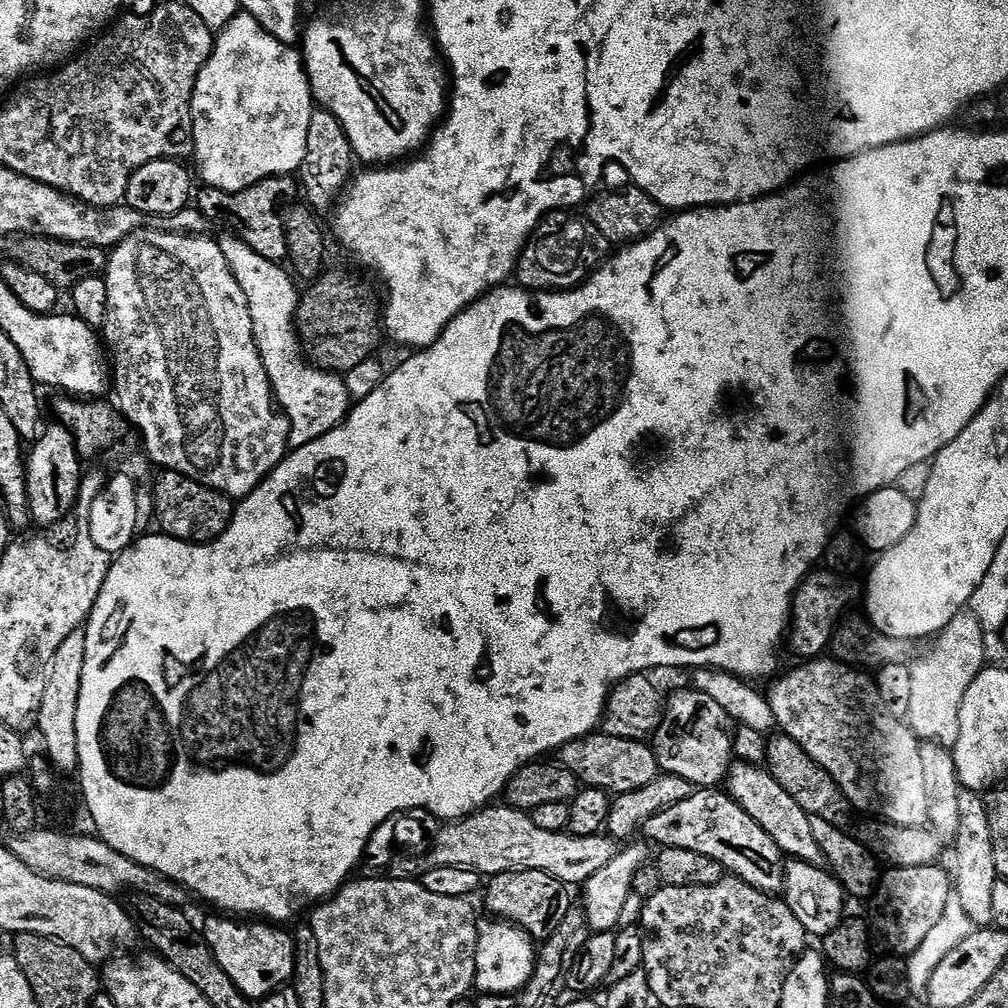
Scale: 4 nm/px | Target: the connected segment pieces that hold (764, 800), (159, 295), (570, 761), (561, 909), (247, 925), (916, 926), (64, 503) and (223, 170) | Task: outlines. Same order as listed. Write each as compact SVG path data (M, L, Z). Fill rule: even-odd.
M750 758L733 763L728 772L726 791L734 802L738 802L738 806L742 806L742 810L746 810L746 814L750 814L750 818L754 818L754 822L758 822L758 826L762 826L762 830L766 830L766 834L770 834L770 838L774 838L785 857L811 864L824 864L822 846L818 846L814 830L810 827L812 817L806 810L802 810L802 806L798 806L798 802L794 802L794 798L790 798L790 794L786 794L786 790L782 790L767 767L750 764Z
M141 230L130 234L130 238L111 249L108 267L103 273L108 295L108 313L104 319L102 339L110 353L114 373L114 396L120 399L119 411L131 427L133 424L140 431L140 436L144 439L143 451L149 461L155 467L157 464L157 469L186 474L186 478L194 478L194 482L205 484L207 488L222 492L229 498L243 498L267 480L270 473L288 455L290 426L272 394L266 366L262 366L262 358L254 342L254 322L250 322L250 306L246 302L246 294L242 294L242 286L238 286L230 266L226 266L226 254L222 254L219 243L215 239L207 240L208 238L204 234Z
M599 730L593 732L591 736L583 736L574 742L563 744L558 750L558 763L573 772L581 785L597 788L613 797L630 794L630 790L642 790L642 786L648 786L650 782L654 782L656 776L661 775L660 763L651 743L630 738L610 738L605 732Z
M521 870L520 872L503 872L491 877L487 881L486 891L483 893L488 908L493 917L501 921L514 924L533 941L543 942L562 926L562 918L570 914L574 906L572 900L573 889L563 884L558 878L546 874L542 870Z
M212 914L202 924L204 940L210 946L218 966L226 970L230 982L248 1000L265 1000L270 994L285 987L294 974L296 942L291 931L283 932L283 927L272 922L249 922L244 918L233 918L228 914Z
M941 865L891 867L881 875L880 885L873 895L872 926L877 939L892 952L909 956L924 942L932 929L943 919L946 906L954 894L951 875Z
M59 422L45 427L35 440L31 441L26 456L28 469L28 514L33 525L41 524L41 529L51 530L72 512L80 493L80 472L82 457L69 428Z
M236 15L225 28L219 29L212 45L210 58L198 74L198 82L194 86L192 95L192 133L196 147L194 161L196 160L197 166L200 167L203 183L209 188L217 188L223 192L241 192L271 176L292 176L299 173L302 158L306 158L306 134L310 130L310 118L313 111L312 87L308 81L308 71L304 69L303 55L293 45L278 42L278 38L274 38L274 34L267 32L253 16Z

